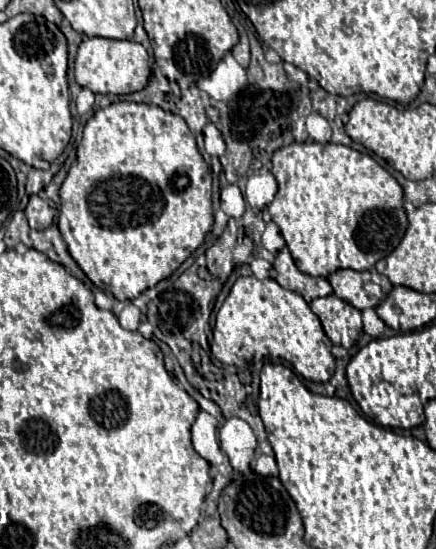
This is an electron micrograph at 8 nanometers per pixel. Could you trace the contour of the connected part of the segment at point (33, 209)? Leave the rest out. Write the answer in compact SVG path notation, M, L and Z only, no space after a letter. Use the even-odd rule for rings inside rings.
M31 195L25 207L25 215L29 219L31 229L49 227L53 223L55 213L57 213L55 203L51 199L45 199L45 197L39 197L39 195Z

